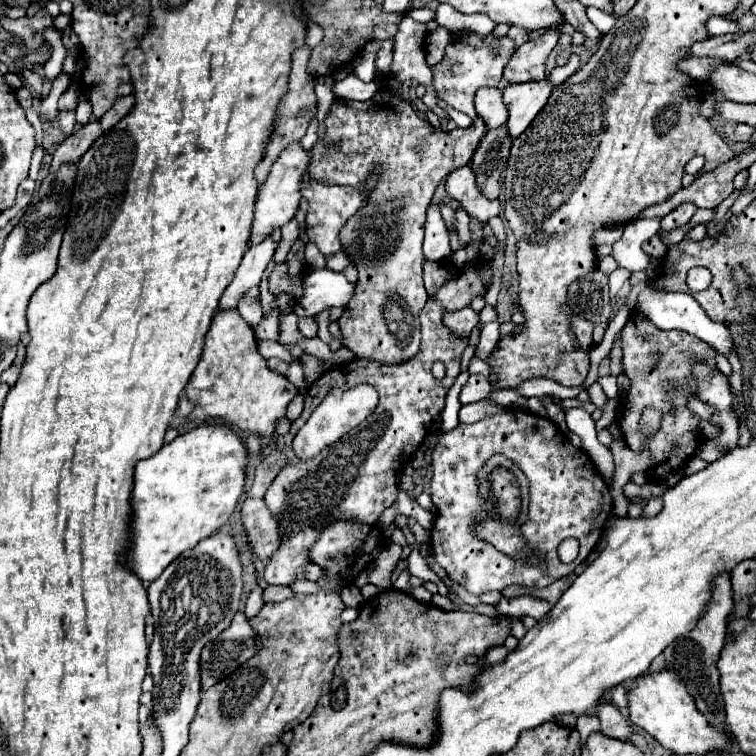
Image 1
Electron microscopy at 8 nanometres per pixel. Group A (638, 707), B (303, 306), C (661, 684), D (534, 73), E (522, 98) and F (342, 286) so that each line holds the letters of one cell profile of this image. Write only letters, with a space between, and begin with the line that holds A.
A C
B F
D
E

